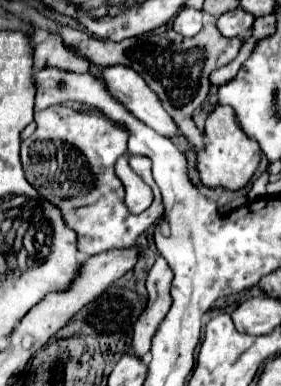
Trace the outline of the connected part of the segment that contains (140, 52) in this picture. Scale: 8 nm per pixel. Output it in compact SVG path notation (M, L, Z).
M35 18L35 28L43 28L47 32L61 32L65 44L73 46L77 50L77 54L87 56L91 62L99 64L99 66L129 66L135 72L141 74L141 78L147 82L147 86L161 98L165 110L173 116L173 120L177 122L181 134L197 148L203 148L203 134L201 130L195 126L193 122L193 112L205 102L205 96L209 94L209 74L219 68L229 64L243 40L241 38L225 38L219 30L215 22L209 22L203 26L203 30L197 36L185 38L181 34L177 34L175 30L167 30L163 36L139 36L139 38L129 38L125 42L111 42L111 40L101 40L95 38L91 34L87 34L85 30L79 28L71 28L71 26L55 26L51 20L47 18Z

